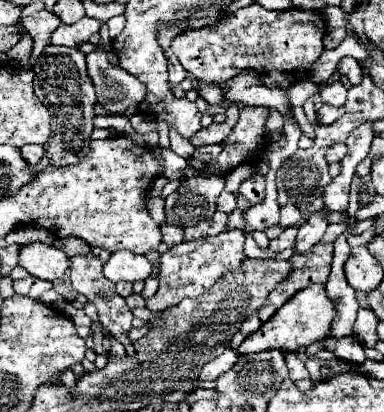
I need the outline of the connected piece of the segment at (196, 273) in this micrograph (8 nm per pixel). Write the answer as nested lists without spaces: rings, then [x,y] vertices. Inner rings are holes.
[[[223,231],[213,237],[203,237],[191,243],[179,243],[177,247],[171,247],[167,253],[161,255],[161,285],[157,293],[145,301],[145,307],[151,311],[165,311],[177,303],[181,303],[183,297],[199,297],[207,289],[215,285],[215,281],[227,271],[241,267],[241,261],[245,259],[243,253],[245,233],[243,231]]]

